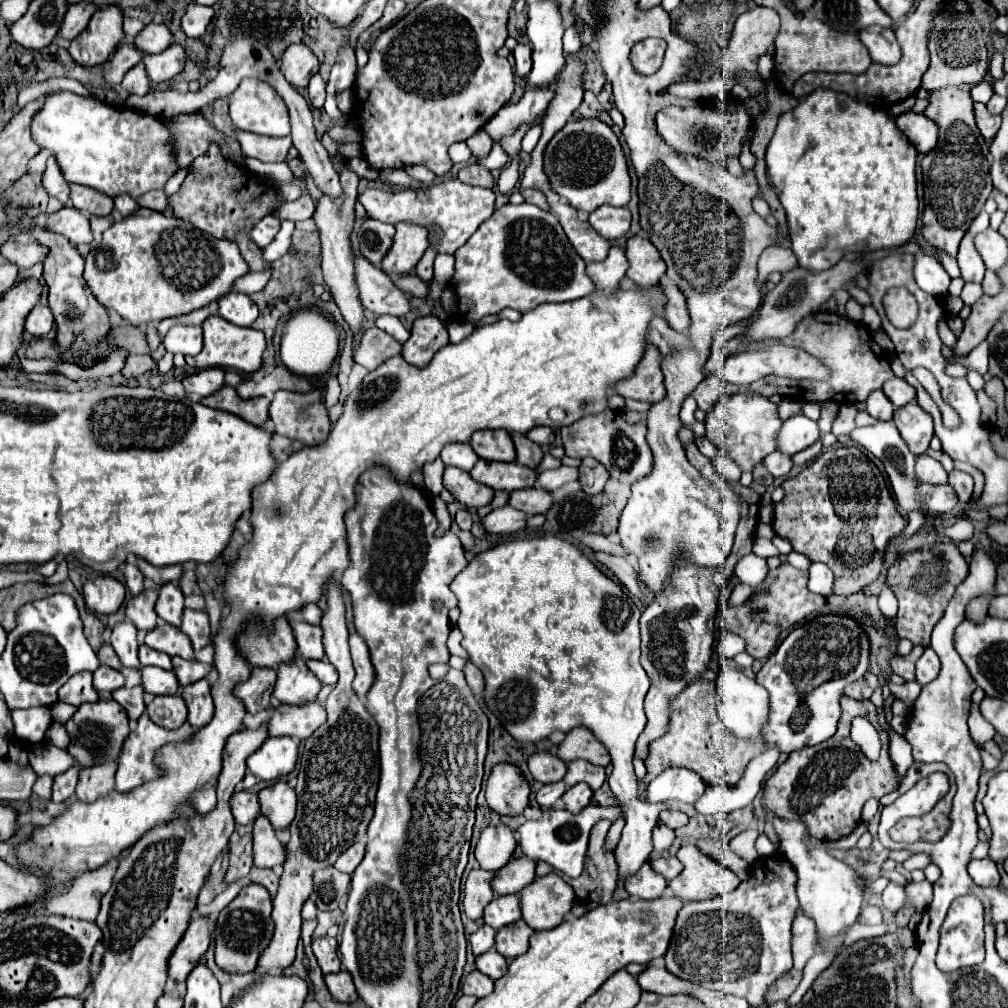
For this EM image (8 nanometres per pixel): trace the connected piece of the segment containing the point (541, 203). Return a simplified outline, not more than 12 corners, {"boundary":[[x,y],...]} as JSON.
{"boundary":[[526,190],[528,204],[550,210],[544,192]]}

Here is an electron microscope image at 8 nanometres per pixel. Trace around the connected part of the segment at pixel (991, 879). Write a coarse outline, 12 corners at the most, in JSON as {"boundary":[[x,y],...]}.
{"boundary":[[990,858],[970,860],[968,874],[978,886],[1000,886]]}

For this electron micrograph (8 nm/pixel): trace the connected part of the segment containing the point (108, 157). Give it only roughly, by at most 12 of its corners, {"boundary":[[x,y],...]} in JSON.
{"boundary":[[72,92],[32,138],[68,182],[136,200],[178,170],[162,118]]}

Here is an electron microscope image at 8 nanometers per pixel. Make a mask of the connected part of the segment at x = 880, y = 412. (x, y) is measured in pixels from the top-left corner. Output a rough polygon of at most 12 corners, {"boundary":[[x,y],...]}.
{"boundary":[[882,390],[866,398],[866,412],[876,420],[892,420],[894,406]]}

